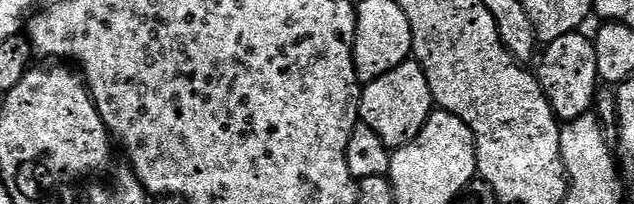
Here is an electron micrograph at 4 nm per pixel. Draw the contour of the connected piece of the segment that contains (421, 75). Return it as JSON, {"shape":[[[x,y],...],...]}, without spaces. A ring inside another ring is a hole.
{"shape":[[[415,60],[405,61],[393,68],[393,72],[385,72],[385,76],[366,83],[359,95],[359,117],[362,125],[380,143],[383,141],[390,148],[406,146],[411,139],[416,138],[432,112],[433,99],[429,80],[423,67]]]}

